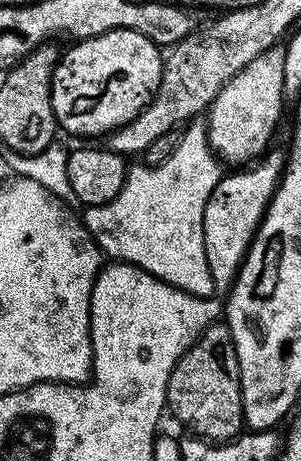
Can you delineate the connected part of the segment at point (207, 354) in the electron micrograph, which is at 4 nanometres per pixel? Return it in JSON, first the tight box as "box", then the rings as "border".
{"box":[166,324,244,444],"border":[[[215,324],[183,354],[181,360],[172,368],[172,372],[168,376],[168,388],[166,389],[166,405],[169,413],[174,413],[174,418],[182,426],[187,426],[189,433],[195,438],[204,438],[207,442],[215,444],[225,444],[231,440],[237,439],[238,435],[243,433],[244,419],[242,417],[242,382],[238,378],[238,360],[234,356],[234,343],[230,340],[230,335],[225,329],[220,328],[221,325]]]}

